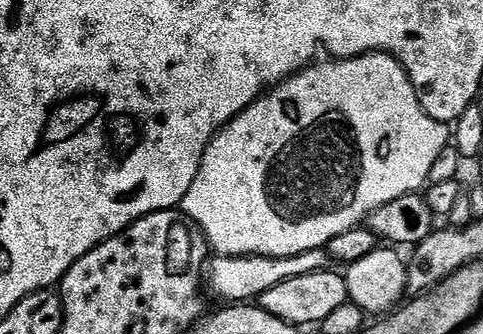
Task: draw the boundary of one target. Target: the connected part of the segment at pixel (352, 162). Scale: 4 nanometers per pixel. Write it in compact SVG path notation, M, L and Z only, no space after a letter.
M382 52L359 54L355 58L335 58L327 61L331 62L316 61L300 70L298 74L292 74L290 78L280 82L278 86L266 91L262 96L256 98L250 106L246 106L238 116L231 119L208 142L207 150L203 153L201 160L201 168L193 180L189 192L183 197L181 209L203 231L208 247L216 255L260 254L261 256L284 258L285 256L297 256L301 252L309 252L310 250L322 250L341 232L349 232L354 226L360 225L367 215L381 204L385 204L389 200L397 200L397 196L422 191L428 185L429 168L433 168L434 161L437 160L437 156L441 156L443 149L452 141L453 134L448 123L433 120L433 116L429 116L421 108L421 104L417 100L415 86L409 80L401 63L392 54Z

